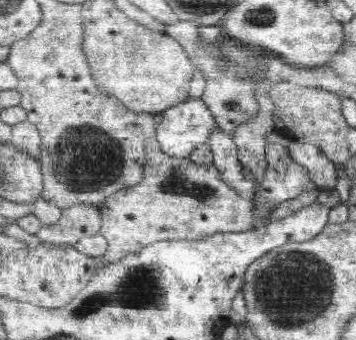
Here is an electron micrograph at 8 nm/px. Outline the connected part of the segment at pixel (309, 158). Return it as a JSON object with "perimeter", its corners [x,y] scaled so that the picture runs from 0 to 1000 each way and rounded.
{"perimeter":[[[820,412],[806,432],[815,459],[868,506],[876,532],[899,559],[941,553],[944,485],[899,441],[896,429]]]}

